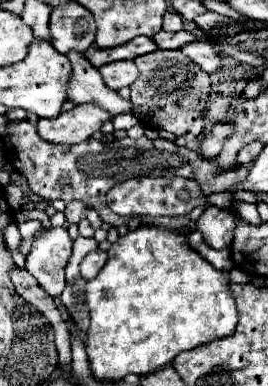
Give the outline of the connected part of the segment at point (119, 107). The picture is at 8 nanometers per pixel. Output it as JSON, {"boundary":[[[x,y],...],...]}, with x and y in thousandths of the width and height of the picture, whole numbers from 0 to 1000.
{"boundary":[[[261,135],[254,140],[261,166],[269,166],[269,197],[261,197],[261,259],[276,269],[306,264],[343,264],[410,290],[418,301],[493,290],[493,264],[463,259],[440,238],[410,233],[373,187],[351,181],[351,171],[299,140],[299,135]]]}

